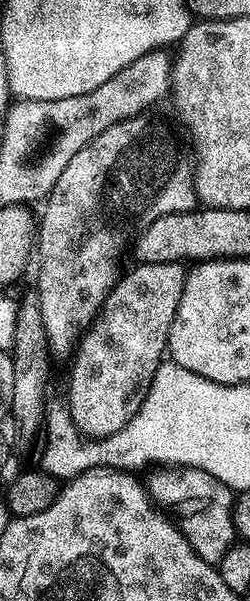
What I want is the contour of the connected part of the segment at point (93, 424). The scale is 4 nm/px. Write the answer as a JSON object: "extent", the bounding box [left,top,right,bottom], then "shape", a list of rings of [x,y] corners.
{"extent":[67,260,186,439],"shape":[[[146,260],[129,274],[126,272],[107,295],[92,324],[81,334],[71,357],[73,370],[69,373],[67,408],[78,433],[89,439],[109,437],[137,414],[155,379],[155,371],[166,356],[169,324],[175,319],[186,272],[186,266],[179,261],[151,263]]]}

